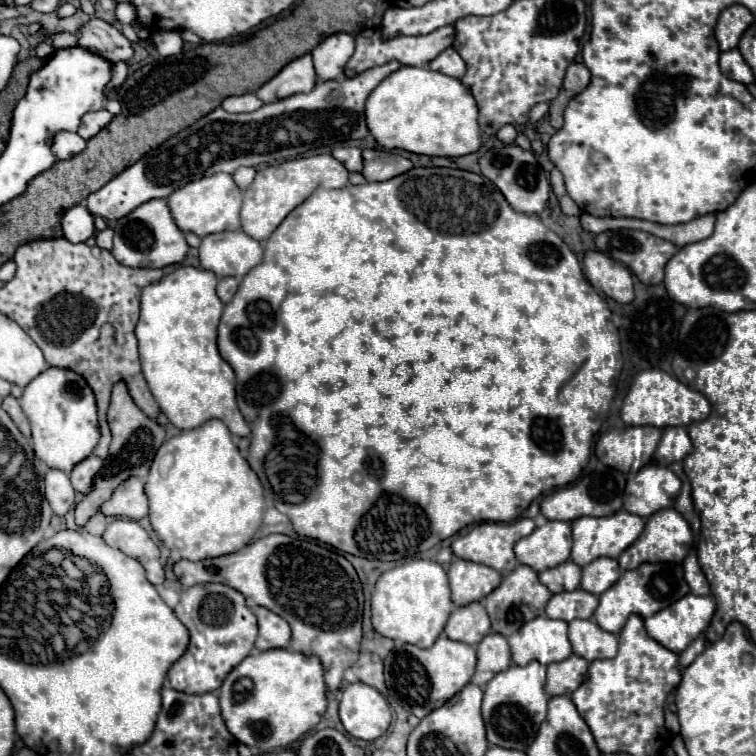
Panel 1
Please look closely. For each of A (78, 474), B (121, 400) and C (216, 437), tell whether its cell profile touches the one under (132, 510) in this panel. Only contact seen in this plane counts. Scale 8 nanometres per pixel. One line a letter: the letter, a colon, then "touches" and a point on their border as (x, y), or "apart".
A: apart
B: touches (117, 486)
C: touches (146, 498)

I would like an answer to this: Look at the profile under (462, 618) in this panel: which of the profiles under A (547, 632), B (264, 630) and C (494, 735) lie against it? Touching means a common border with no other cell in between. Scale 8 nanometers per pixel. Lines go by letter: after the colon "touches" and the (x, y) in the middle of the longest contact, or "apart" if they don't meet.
A: apart
B: apart
C: apart

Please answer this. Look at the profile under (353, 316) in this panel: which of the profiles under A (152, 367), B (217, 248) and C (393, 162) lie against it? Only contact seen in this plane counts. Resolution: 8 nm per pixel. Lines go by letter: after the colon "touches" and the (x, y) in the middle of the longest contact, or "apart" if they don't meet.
A: touches (231, 369)
B: touches (258, 263)
C: touches (391, 177)

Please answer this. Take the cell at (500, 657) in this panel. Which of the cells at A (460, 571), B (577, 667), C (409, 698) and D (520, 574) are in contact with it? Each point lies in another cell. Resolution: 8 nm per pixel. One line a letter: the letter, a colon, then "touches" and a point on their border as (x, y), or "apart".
A: apart
B: apart
C: touches (475, 664)
D: touches (499, 633)

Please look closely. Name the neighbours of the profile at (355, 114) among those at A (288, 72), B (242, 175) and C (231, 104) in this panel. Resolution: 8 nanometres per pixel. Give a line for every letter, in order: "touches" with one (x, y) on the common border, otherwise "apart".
A: touches (292, 95)
B: touches (244, 165)
C: touches (241, 112)

